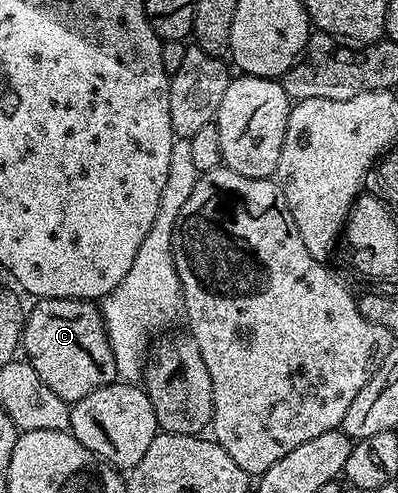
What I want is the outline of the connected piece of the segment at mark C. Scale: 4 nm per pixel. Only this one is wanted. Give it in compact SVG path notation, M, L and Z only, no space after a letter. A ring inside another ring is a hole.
M47 297L33 304L25 314L21 348L24 353L26 349L25 356L36 375L67 403L84 399L84 395L92 395L92 391L105 385L113 385L118 377L116 359L108 343L101 308L93 301Z

